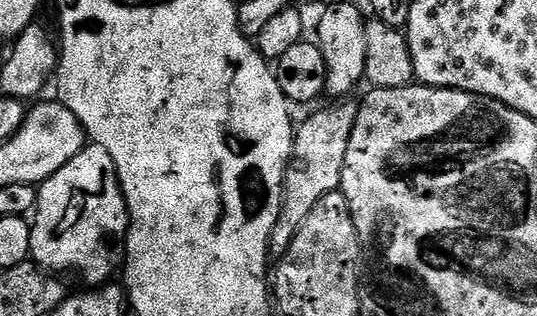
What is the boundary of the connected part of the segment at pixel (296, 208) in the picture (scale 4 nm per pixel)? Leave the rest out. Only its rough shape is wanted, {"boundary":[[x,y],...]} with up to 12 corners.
{"boundary":[[332,101],[297,126],[270,237],[290,249],[310,209],[340,190],[358,106]]}

